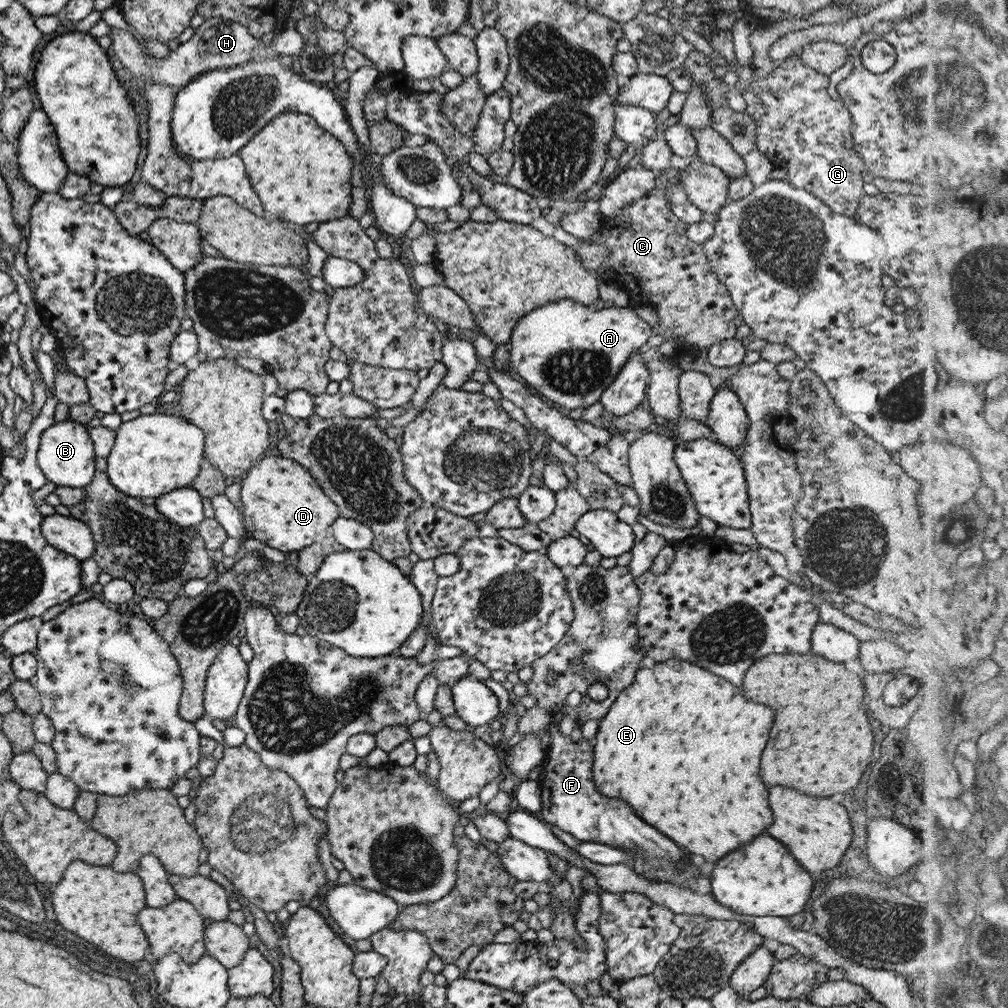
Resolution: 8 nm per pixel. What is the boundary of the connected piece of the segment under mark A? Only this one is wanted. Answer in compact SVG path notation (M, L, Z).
M560 298L530 310L512 326L507 344L508 364L514 377L523 378L530 388L537 390L543 398L550 399L555 406L569 408L570 411L573 408L586 409L599 401L602 390L611 384L627 357L645 347L652 330L629 307L594 310L572 298Z

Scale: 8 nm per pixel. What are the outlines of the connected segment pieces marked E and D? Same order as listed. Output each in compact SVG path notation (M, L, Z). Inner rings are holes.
M667 659L658 663L643 662L634 672L633 682L615 697L597 725L594 736L595 743L592 745L594 787L603 796L625 801L639 818L643 818L647 824L655 824L655 828L661 834L665 834L669 840L679 844L679 847L685 846L689 852L703 856L707 862L715 862L721 856L735 850L737 846L751 842L753 834L763 832L765 826L771 824L773 816L771 816L771 810L767 804L767 788L761 784L759 774L757 774L759 772L759 756L765 748L767 734L769 734L767 730L769 730L771 722L773 722L773 710L769 710L769 706L761 706L761 704L745 700L739 687L729 684L724 678L718 677L700 666L677 659Z
M279 456L263 457L238 479L243 527L250 538L284 555L310 546L317 534L338 517L336 504L317 486L305 468Z

